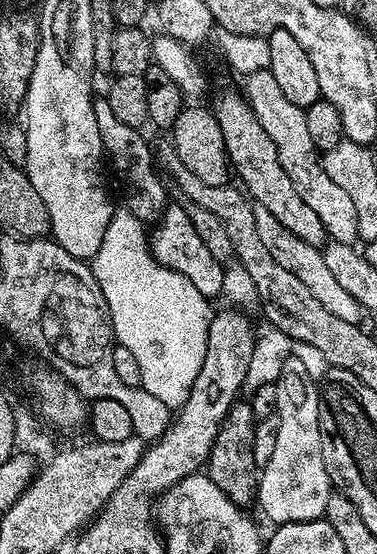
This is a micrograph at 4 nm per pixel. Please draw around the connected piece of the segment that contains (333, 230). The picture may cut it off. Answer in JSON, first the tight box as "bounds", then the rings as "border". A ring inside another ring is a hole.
{"bounds":[246,71,359,245],"border":[[[270,71],[246,74],[247,102],[253,107],[257,119],[261,119],[261,127],[269,134],[269,139],[277,143],[277,156],[281,159],[281,167],[285,167],[285,175],[293,179],[293,187],[297,187],[297,195],[305,199],[305,203],[321,219],[328,238],[337,243],[355,245],[359,241],[357,231],[357,207],[349,199],[349,194],[342,187],[337,187],[329,175],[325,175],[325,167],[321,160],[320,150],[316,149],[309,126],[305,121],[305,110],[297,107],[281,92],[277,79],[273,79]]]}

